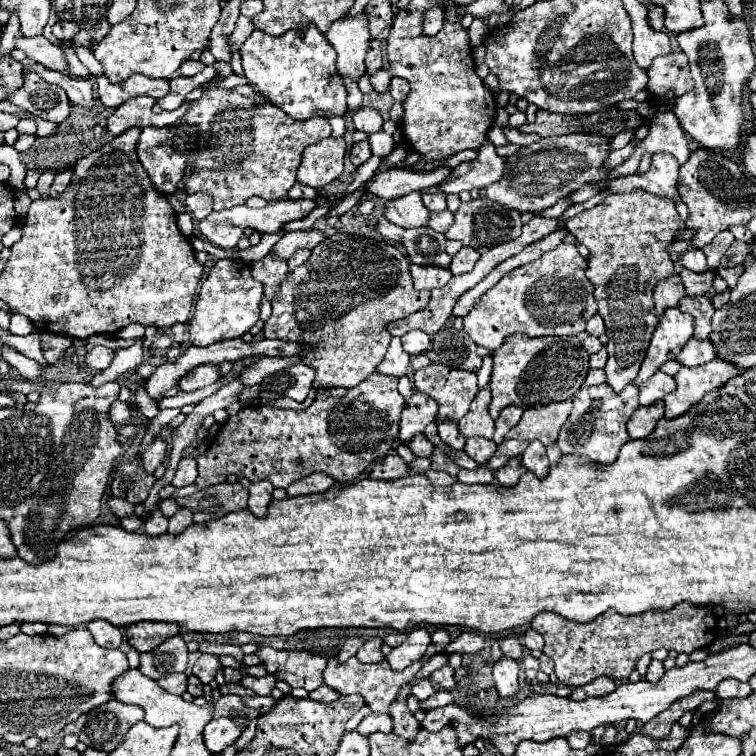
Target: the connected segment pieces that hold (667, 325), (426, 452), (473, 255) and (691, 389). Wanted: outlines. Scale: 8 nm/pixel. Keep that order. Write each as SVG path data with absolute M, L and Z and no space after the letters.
M666 308L646 350L646 358L640 366L636 384L644 384L666 360L674 360L682 346L692 338L694 320L690 314L680 312L678 308Z
M416 434L406 446L412 450L414 456L430 456L430 450L434 448L424 434Z
M462 248L462 250L452 258L452 262L450 262L450 272L452 272L454 276L466 274L466 272L470 272L470 270L474 268L474 264L478 262L478 258L480 258L480 252L478 252L478 250L474 250L474 248Z
M714 358L708 364L686 368L682 366L676 374L676 390L664 396L664 416L676 418L684 414L692 404L702 400L702 396L710 390L718 390L722 384L726 384L734 374L742 374L740 368L734 368L732 364L726 364L724 360Z

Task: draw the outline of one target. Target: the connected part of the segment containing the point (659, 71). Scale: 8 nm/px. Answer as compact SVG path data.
M670 52L654 60L648 68L648 94L662 96L668 90L674 90L676 96L690 92L690 68L684 52Z

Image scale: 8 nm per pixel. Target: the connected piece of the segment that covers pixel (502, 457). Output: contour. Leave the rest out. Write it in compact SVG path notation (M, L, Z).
M568 400L568 402L526 410L522 420L506 434L504 442L498 444L498 450L488 460L488 466L492 470L502 468L510 458L520 456L532 440L540 440L544 446L554 444L562 424L570 416L570 408L572 408L572 402Z

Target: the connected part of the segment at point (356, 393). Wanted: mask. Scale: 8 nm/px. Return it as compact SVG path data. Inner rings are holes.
M374 372L354 388L320 392L312 406L302 412L282 410L270 404L246 404L220 426L206 454L198 458L196 482L178 488L174 498L224 482L228 474L244 476L250 482L270 480L276 488L288 488L292 480L298 480L298 466L304 472L326 472L340 484L358 480L372 462L392 450L398 438L404 398L396 386L396 376Z

